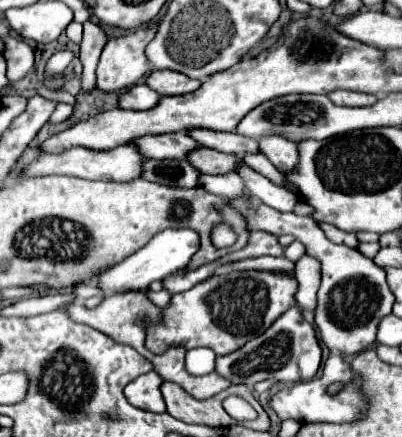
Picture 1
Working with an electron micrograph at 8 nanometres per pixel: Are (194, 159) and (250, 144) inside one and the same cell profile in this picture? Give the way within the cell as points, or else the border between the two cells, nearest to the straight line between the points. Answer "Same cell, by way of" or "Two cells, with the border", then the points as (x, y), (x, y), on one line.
Two cells, with the border (201, 146), (208, 147), (208, 149), (215, 149), (216, 151), (221, 151), (222, 153), (234, 154), (240, 157)

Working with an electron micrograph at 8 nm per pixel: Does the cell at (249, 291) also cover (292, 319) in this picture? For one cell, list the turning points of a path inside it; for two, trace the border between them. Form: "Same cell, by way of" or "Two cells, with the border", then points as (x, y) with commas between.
Two cells, with the border (238, 349), (243, 347), (244, 343), (247, 343), (252, 337), (262, 335), (276, 321), (277, 316), (280, 316), (294, 305)

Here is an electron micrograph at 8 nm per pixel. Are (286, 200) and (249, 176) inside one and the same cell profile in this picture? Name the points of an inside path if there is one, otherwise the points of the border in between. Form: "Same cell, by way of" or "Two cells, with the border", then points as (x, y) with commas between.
Same cell, by way of (269, 188)

